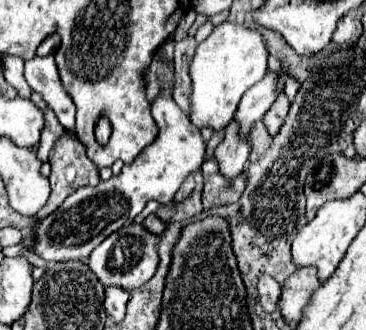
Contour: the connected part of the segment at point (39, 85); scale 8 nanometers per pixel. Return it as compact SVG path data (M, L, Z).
M51 54L27 60L27 82L33 92L39 92L43 96L45 104L55 112L59 124L65 130L73 130L75 128L73 102L69 100L69 96L65 96L65 90L61 88L57 66Z

